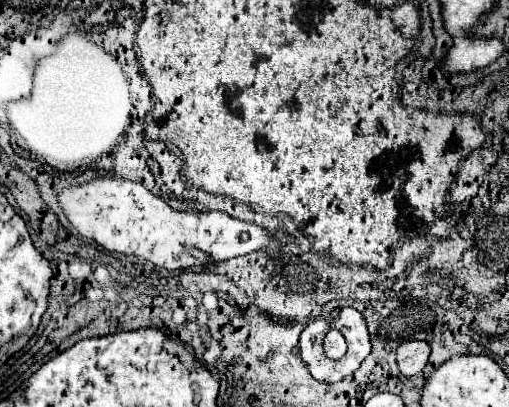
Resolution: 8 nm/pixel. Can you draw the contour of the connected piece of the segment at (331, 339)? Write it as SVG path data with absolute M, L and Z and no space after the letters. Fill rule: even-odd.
M331 328L325 336L325 356L337 360L343 354L345 354L345 338L335 328Z

